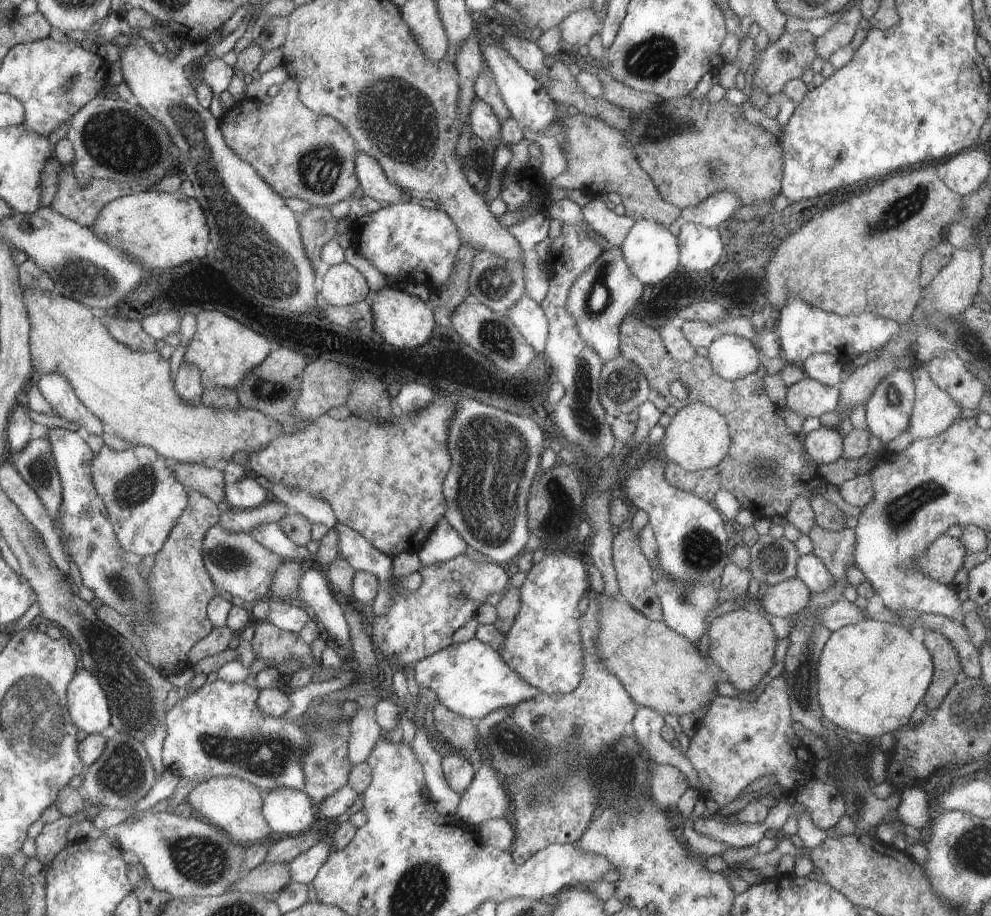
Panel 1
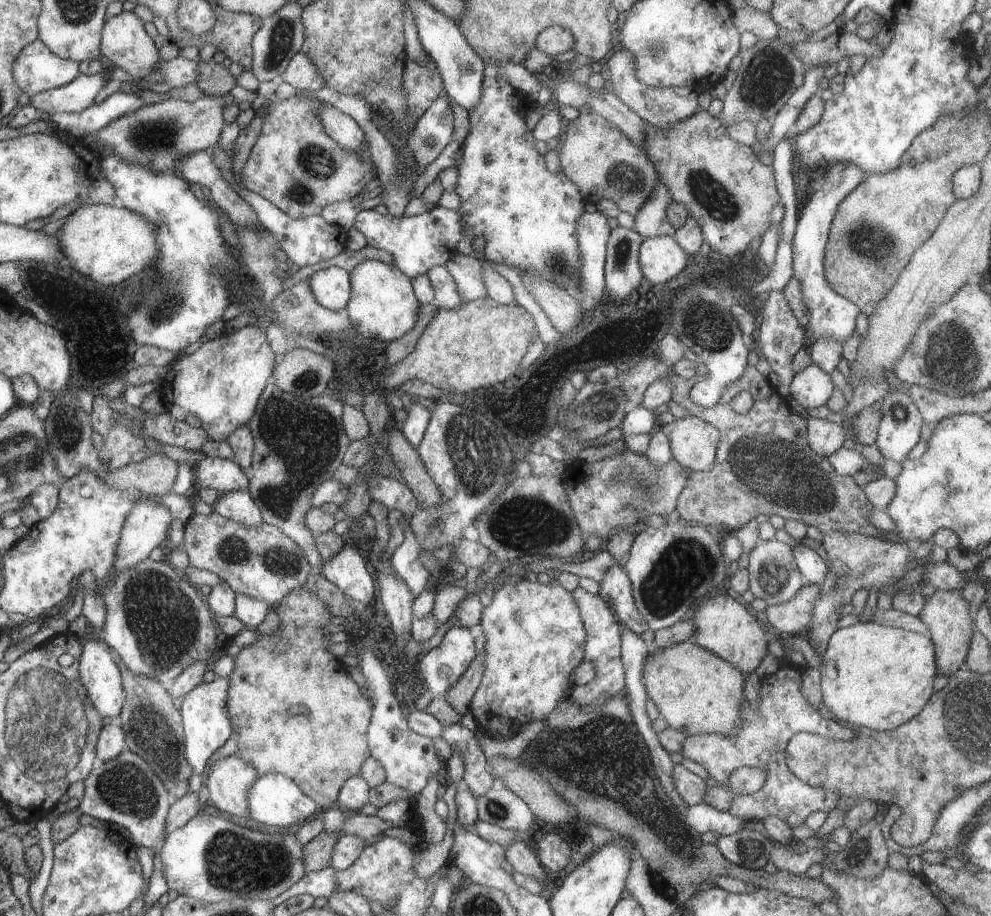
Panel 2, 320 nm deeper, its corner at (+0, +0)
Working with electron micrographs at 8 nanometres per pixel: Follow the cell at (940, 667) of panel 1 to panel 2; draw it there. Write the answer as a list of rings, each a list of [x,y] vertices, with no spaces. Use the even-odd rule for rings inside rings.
[[[936,590],[926,602],[919,618],[928,626],[928,635],[932,640],[938,673],[946,677],[960,670],[966,661],[970,640],[974,634],[974,620],[971,612],[974,607],[969,605],[962,592],[954,590]]]

